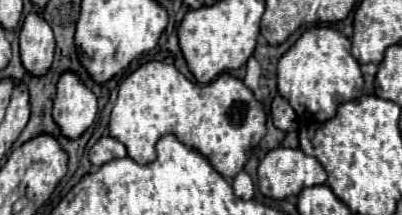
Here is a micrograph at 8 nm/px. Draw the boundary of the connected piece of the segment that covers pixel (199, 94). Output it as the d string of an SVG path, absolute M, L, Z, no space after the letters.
M148 61L122 81L108 131L126 147L128 157L140 165L152 163L156 141L172 133L204 155L222 177L234 179L266 135L266 115L262 103L236 77L220 75L208 85L196 85L174 65Z

